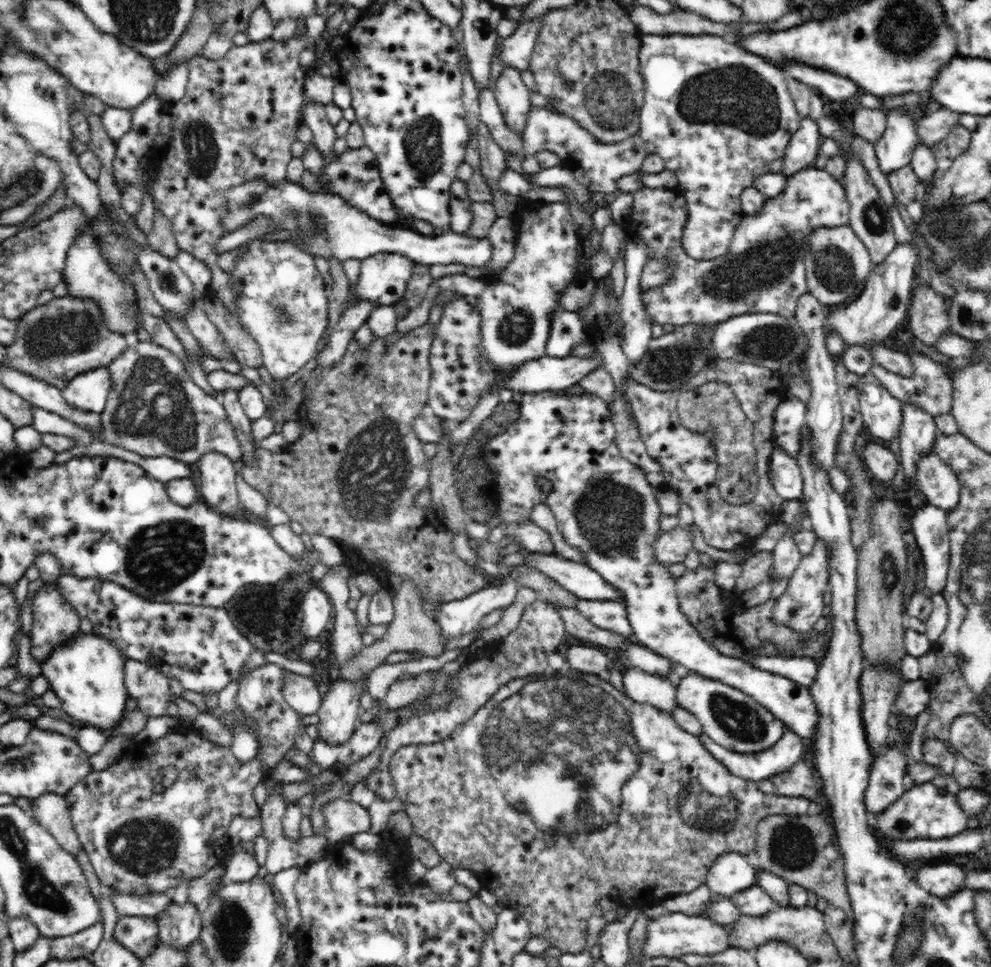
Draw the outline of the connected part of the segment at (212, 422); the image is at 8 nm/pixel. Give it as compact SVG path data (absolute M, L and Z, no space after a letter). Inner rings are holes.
M152 341L128 346L107 365L112 388L100 413L104 430L91 434L58 414L33 407L32 426L41 433L59 434L89 445L98 438L140 456L169 456L191 465L210 451L218 451L233 462L241 460L242 447L218 397L208 395L194 383L189 368L172 353ZM214 430L214 432L212 432Z

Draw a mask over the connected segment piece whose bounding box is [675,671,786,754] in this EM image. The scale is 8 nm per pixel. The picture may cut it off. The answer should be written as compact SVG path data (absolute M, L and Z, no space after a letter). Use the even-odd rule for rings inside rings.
M690 671L681 678L675 691L677 704L699 720L702 730L710 739L731 752L762 752L774 746L786 730L784 722L751 696L718 680L707 679L697 672Z

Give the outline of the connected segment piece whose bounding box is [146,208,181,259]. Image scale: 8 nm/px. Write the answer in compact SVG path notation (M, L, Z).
M156 208L153 214L153 226L149 230L147 236L149 246L156 252L162 253L162 256L175 259L181 251L177 243L172 223L162 214L162 211Z

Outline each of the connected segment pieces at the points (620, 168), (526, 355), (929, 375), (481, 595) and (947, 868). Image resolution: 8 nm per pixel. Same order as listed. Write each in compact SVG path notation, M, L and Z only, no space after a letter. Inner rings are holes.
M531 105L528 113L527 124L523 129L524 150L521 159L521 166L527 174L538 174L541 170L534 154L549 150L561 158L563 165L572 171L574 178L590 192L616 194L619 191L618 180L641 170L642 161L649 154L640 136L633 135L620 143L606 144L596 141L576 120L550 107L537 108Z
M564 203L542 204L536 211L519 209L513 220L517 234L512 262L489 281L468 277L465 274L446 275L434 279L420 306L410 311L408 316L399 319L394 332L386 336L386 351L406 331L422 326L428 321L436 297L443 291L449 291L464 296L475 296L478 299L476 307L482 317L482 347L494 367L496 387L499 387L504 373L509 373L518 365L546 354L551 314L562 309L557 302L559 294L567 284L582 282L587 274L578 271L577 250L580 248L580 240L577 226Z
M915 355L913 364L914 375L910 376L910 378L894 374L876 363L870 368L869 372L876 375L888 389L888 392L901 403L914 403L917 407L922 407L932 417L950 413L952 408L953 379L948 375L946 368L941 363L937 363L924 355Z
M510 573L498 586L484 587L463 600L443 604L437 616L443 638L448 637L452 645L458 645L460 636L474 632L487 614L511 606L521 586L514 577L508 576Z
M931 861L913 873L917 884L938 898L948 898L965 888L966 872L954 864Z

